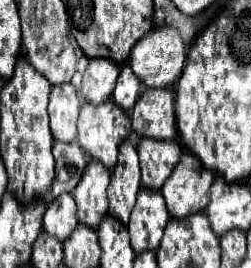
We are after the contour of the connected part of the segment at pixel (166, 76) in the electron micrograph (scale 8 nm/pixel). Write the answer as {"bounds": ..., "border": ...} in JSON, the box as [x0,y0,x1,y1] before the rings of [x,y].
{"bounds":[129,25,185,87],"border":[[[169,25],[151,29],[131,49],[129,65],[147,87],[169,87],[179,79],[185,63],[185,43]]]}

